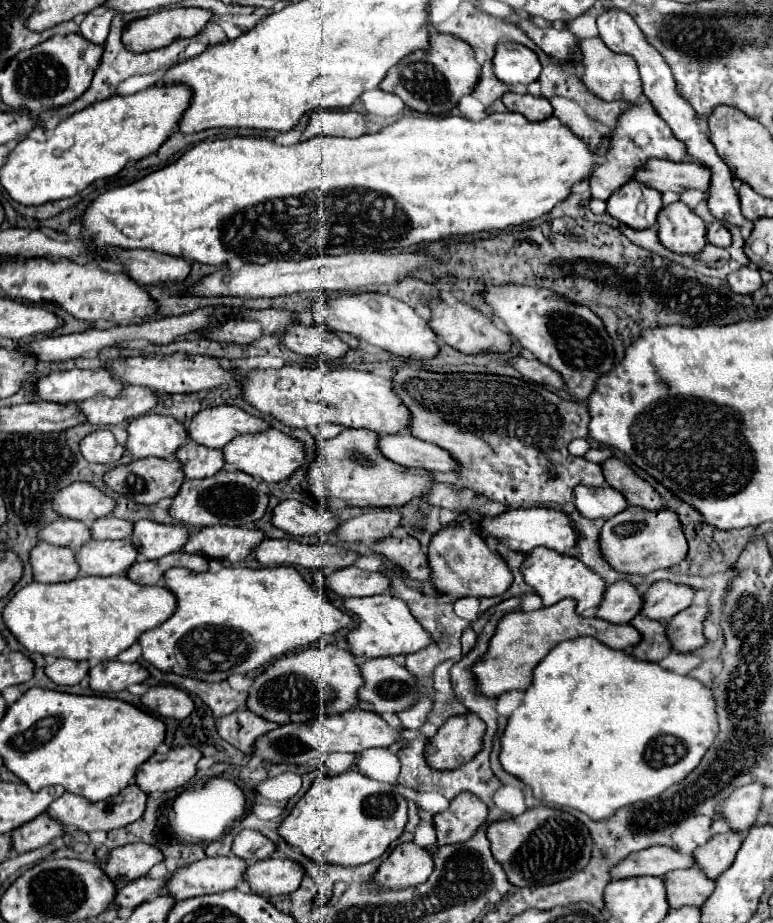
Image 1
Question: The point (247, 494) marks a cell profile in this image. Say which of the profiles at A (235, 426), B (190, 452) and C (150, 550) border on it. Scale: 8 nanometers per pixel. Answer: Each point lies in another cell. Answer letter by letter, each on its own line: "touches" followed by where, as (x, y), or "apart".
A: apart
B: touches (205, 476)
C: touches (182, 524)

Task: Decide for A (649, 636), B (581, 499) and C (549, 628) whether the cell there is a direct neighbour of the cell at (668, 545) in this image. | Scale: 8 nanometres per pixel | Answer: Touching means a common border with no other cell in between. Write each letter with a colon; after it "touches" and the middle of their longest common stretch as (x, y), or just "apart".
A: apart
B: touches (616, 513)
C: apart

